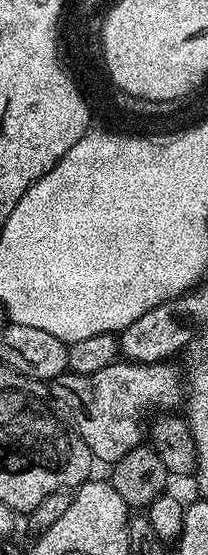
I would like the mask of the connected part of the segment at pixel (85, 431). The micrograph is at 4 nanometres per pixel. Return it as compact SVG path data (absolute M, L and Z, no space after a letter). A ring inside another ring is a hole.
M114 362L111 366L103 366L103 370L95 370L95 374L75 374L67 370L61 376L48 381L48 385L54 401L69 411L68 419L91 450L94 461L101 463L102 460L106 466L116 464L119 458L123 458L123 454L142 447L144 440L141 439L144 436L146 439L147 436L147 421L154 413L158 410L177 410L183 404L183 372L178 365L176 368L173 362L160 364Z

